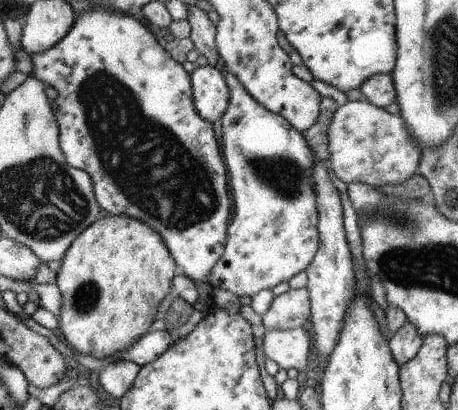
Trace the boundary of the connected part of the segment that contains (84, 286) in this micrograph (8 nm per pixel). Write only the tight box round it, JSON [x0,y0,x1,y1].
[56,216,177,358]

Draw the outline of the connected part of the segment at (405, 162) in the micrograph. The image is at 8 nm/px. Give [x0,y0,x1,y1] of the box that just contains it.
[328,98,421,187]

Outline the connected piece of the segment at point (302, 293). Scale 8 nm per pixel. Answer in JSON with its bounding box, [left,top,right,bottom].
[263,288,310,330]

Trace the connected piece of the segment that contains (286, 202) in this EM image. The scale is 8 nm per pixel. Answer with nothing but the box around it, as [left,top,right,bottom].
[210,56,319,297]

